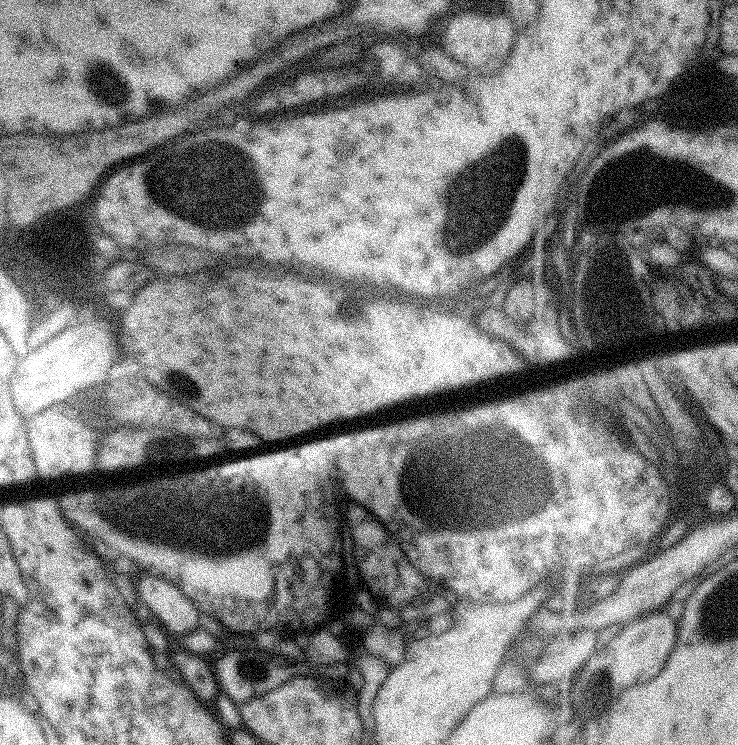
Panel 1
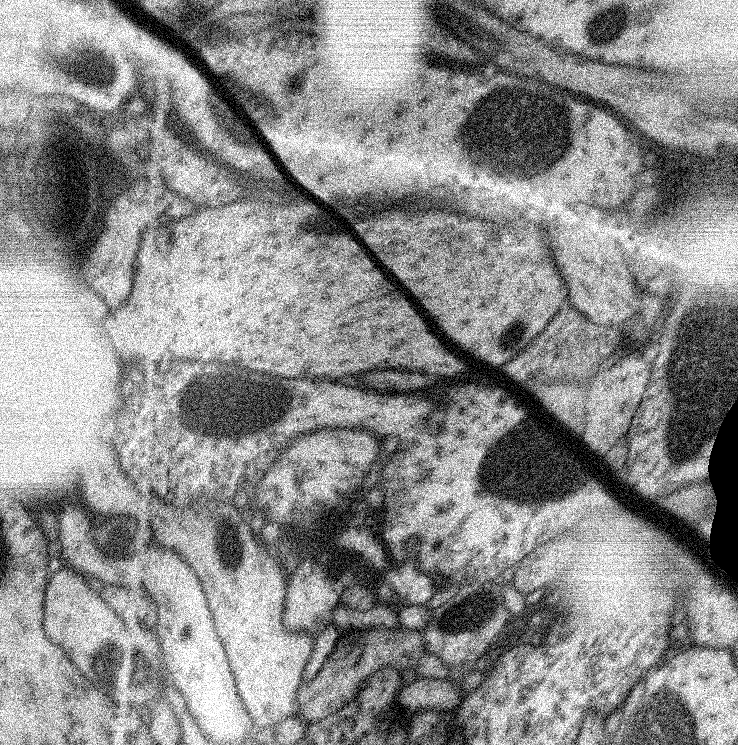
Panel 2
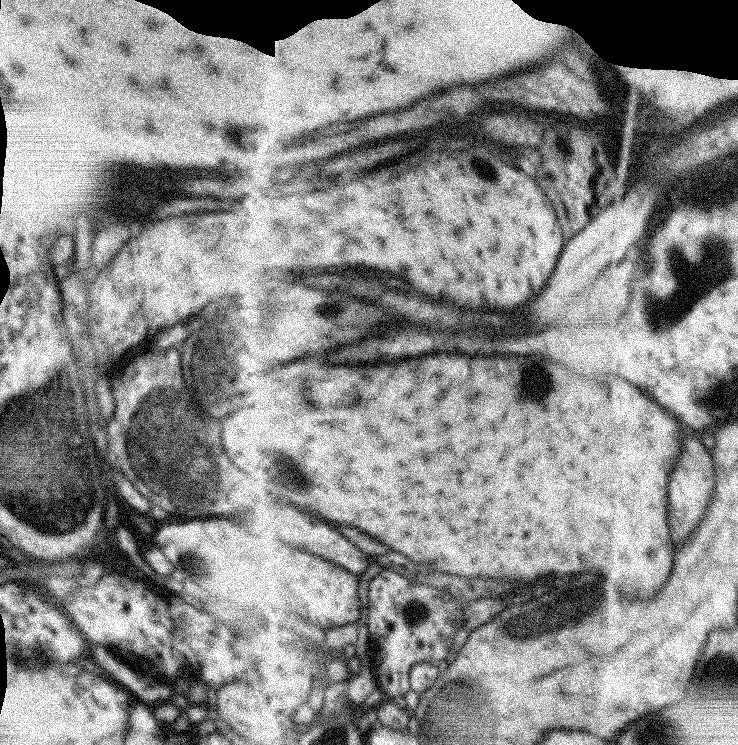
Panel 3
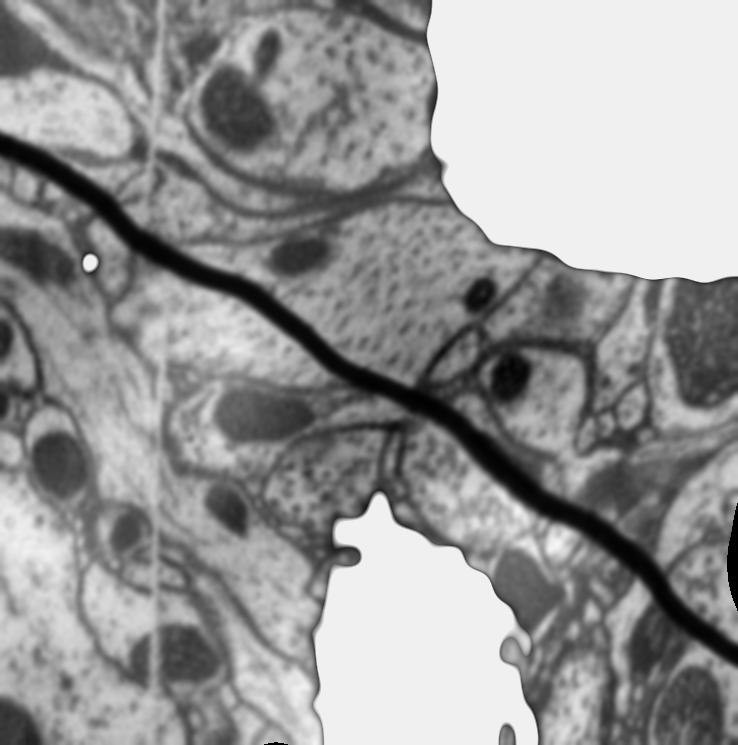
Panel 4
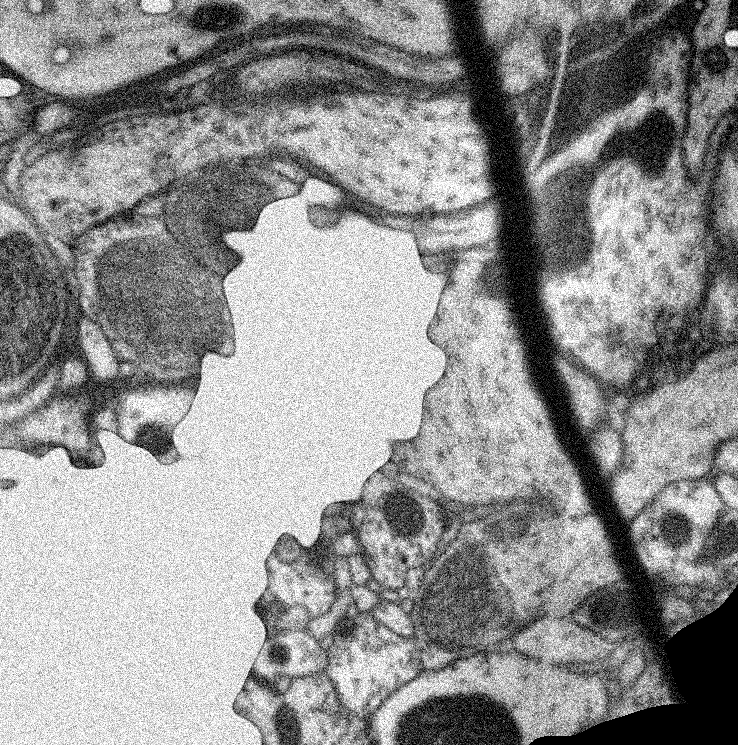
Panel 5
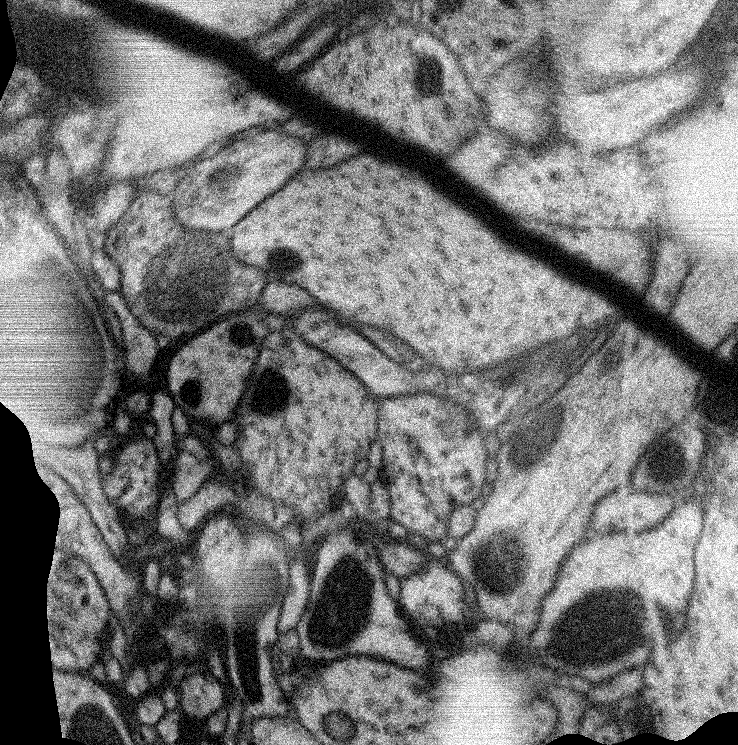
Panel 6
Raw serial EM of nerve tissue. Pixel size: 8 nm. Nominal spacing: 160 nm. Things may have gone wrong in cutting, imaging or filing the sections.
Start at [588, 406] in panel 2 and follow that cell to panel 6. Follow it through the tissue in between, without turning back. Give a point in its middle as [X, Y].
[142, 357]

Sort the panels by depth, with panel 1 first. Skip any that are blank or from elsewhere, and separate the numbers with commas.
1, 2, 4, 6, 3, 5

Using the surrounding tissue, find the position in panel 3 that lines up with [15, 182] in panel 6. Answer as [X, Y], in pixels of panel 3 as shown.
[43, 283]

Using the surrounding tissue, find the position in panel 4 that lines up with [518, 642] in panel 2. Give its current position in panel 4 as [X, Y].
[552, 616]

